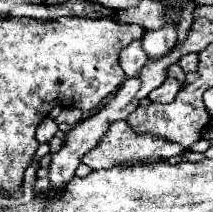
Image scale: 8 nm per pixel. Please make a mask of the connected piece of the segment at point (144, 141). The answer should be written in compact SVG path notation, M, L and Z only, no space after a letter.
M116 120L110 124L108 132L98 140L98 144L86 152L80 162L92 170L122 166L130 160L146 158L170 158L182 152L182 146L174 146L162 138L150 134L134 134L126 120Z

